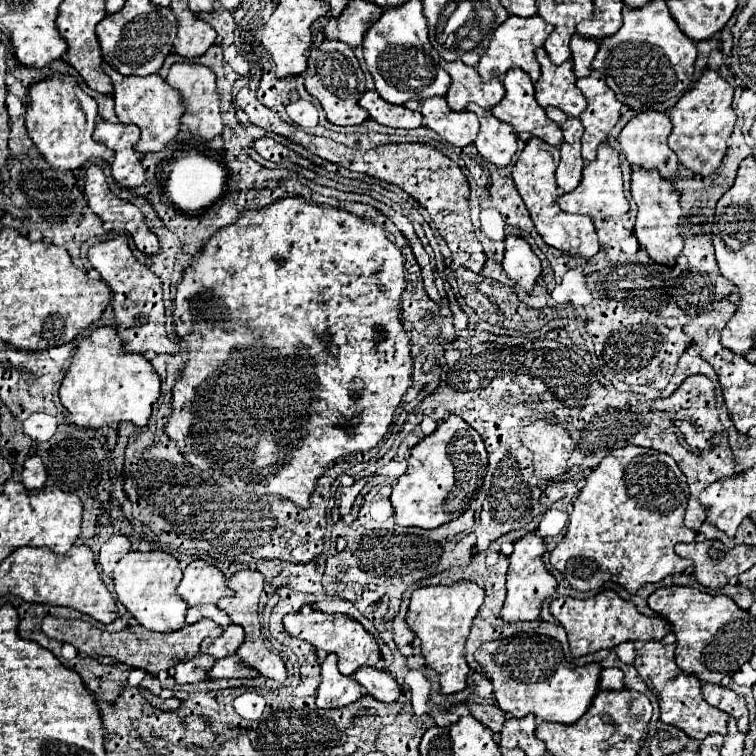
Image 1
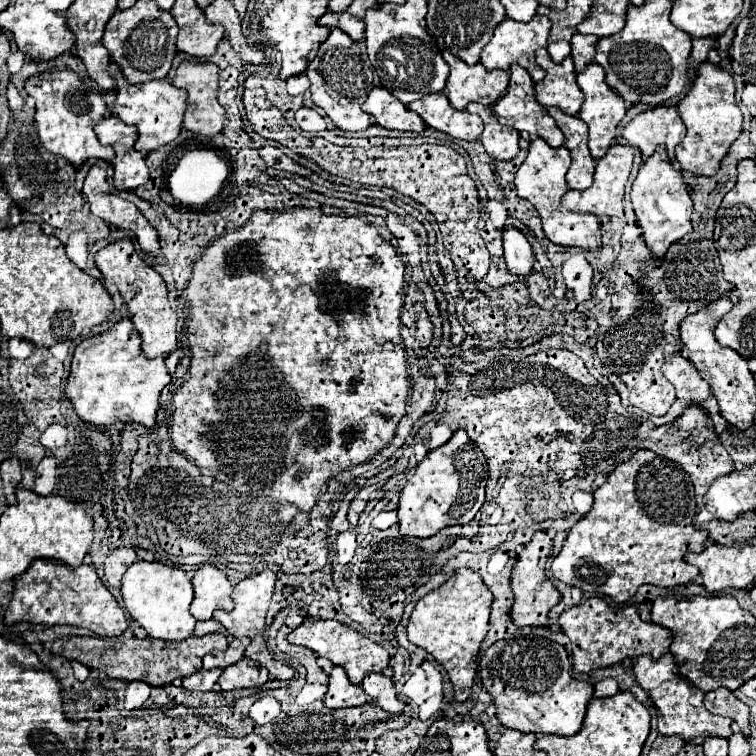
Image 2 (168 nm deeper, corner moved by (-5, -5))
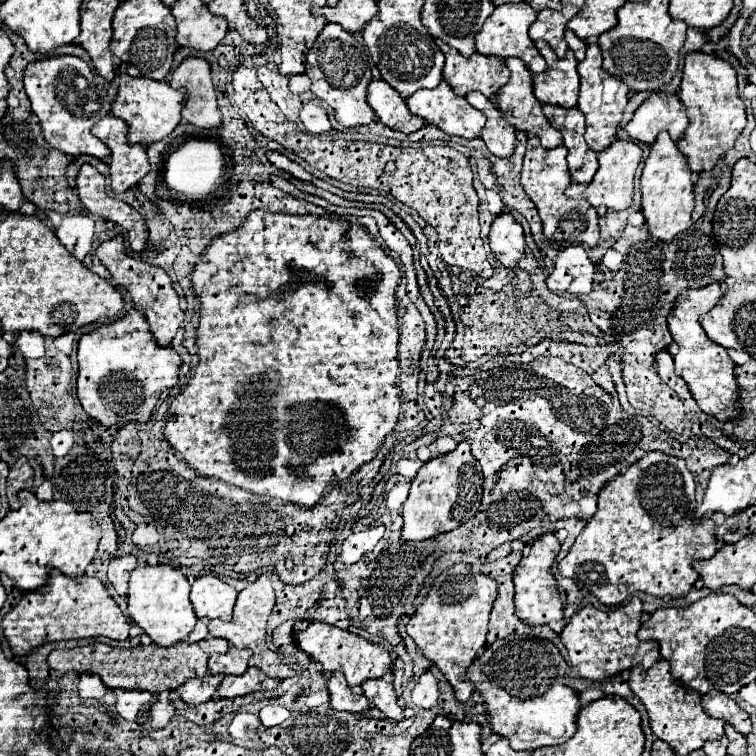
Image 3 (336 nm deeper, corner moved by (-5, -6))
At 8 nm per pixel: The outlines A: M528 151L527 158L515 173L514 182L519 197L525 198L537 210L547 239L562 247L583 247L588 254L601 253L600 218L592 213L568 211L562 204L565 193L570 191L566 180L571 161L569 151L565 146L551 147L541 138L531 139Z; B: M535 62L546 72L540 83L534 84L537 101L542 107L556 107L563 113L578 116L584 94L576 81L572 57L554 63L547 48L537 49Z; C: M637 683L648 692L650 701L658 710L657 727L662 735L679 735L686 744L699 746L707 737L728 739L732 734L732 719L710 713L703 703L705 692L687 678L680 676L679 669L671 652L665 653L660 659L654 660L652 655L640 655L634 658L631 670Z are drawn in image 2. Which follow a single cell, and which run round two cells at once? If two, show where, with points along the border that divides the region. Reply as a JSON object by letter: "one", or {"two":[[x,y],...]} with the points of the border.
{"A":"one","B":"one","C":"one"}

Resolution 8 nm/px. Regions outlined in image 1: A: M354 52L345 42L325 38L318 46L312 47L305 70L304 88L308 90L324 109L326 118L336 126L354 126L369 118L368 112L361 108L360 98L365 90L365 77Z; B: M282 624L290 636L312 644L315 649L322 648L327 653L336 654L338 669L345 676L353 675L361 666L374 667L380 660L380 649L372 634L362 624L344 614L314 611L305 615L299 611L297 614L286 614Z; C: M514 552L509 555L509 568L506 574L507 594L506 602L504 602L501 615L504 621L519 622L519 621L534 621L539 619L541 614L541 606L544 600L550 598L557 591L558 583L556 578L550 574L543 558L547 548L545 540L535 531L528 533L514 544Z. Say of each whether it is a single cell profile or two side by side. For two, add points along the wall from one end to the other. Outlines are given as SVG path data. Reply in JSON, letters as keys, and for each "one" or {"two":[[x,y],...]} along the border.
{"A":"one","B":"one","C":"one"}

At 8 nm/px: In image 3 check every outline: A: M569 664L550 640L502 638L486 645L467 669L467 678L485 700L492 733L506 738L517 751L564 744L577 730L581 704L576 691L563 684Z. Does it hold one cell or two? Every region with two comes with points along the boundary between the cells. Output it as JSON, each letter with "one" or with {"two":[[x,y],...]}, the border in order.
{"A":"one"}

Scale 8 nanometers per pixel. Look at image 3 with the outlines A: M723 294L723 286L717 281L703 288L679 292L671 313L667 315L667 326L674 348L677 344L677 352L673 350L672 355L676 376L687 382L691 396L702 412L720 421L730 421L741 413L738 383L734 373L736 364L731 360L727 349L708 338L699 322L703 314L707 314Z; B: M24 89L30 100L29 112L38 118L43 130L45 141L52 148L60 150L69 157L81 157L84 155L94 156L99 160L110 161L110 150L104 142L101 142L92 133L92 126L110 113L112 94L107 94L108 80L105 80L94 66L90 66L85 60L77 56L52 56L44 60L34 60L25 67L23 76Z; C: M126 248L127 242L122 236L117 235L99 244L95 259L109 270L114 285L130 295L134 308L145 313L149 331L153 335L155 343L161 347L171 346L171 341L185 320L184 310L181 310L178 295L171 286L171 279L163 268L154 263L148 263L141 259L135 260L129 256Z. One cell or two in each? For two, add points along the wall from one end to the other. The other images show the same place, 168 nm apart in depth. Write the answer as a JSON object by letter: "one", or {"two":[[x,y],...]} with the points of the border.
{"A":"one","B":"one","C":"one"}

